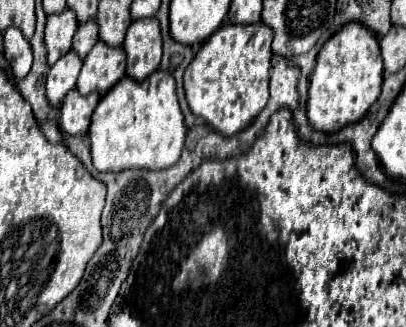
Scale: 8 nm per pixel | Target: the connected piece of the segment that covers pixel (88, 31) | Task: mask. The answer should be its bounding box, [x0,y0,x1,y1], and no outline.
[73,20,99,58]

